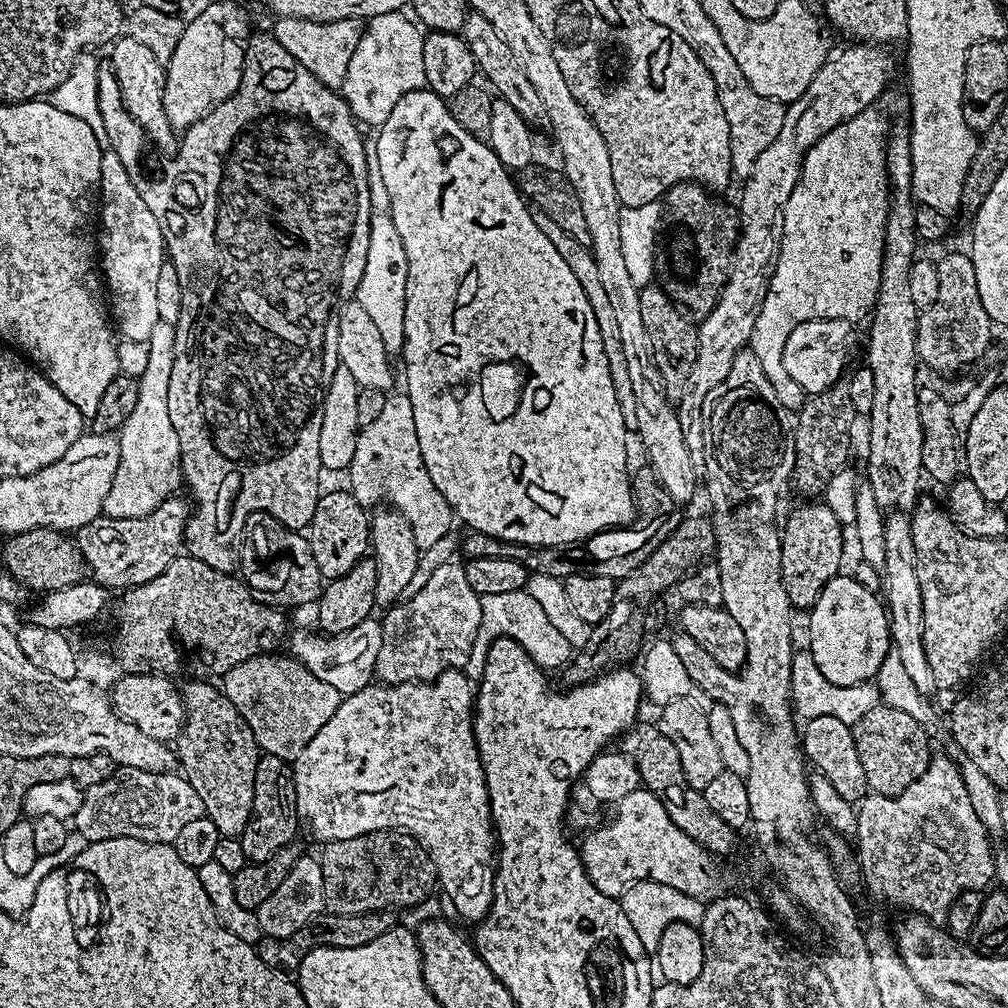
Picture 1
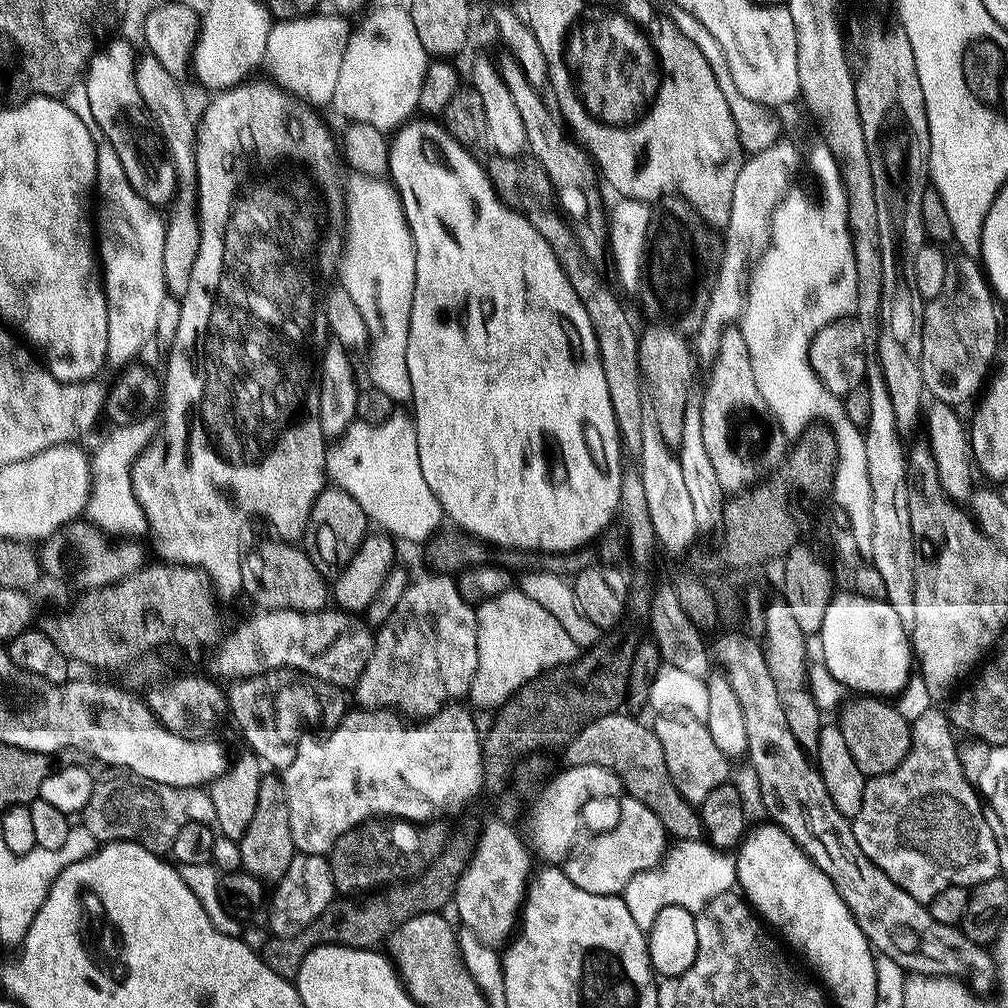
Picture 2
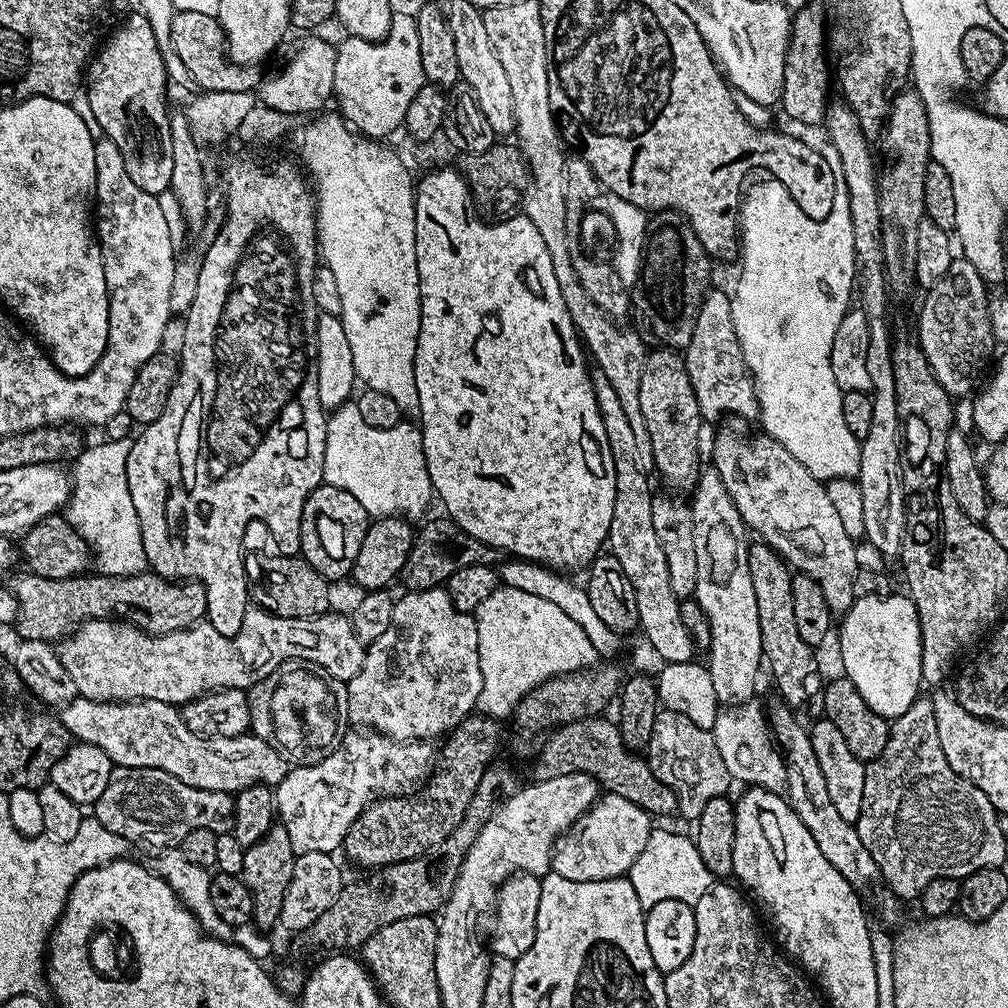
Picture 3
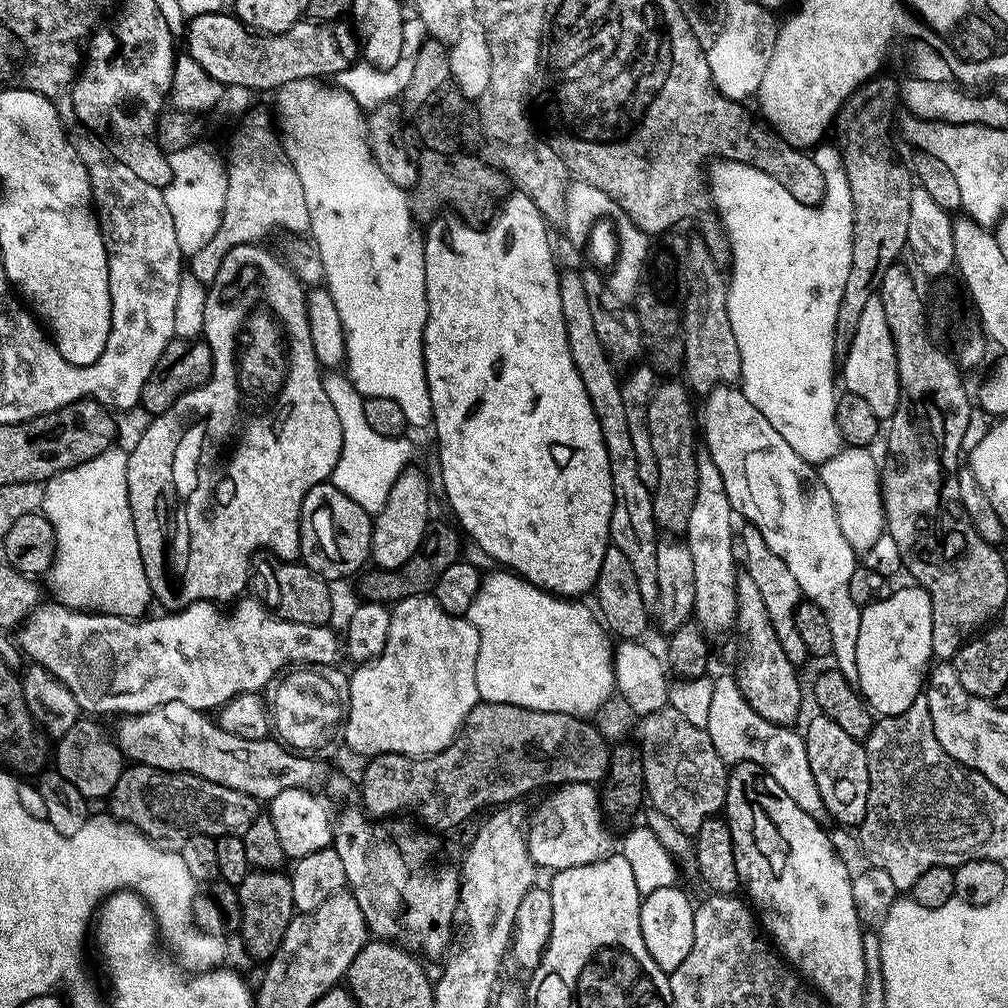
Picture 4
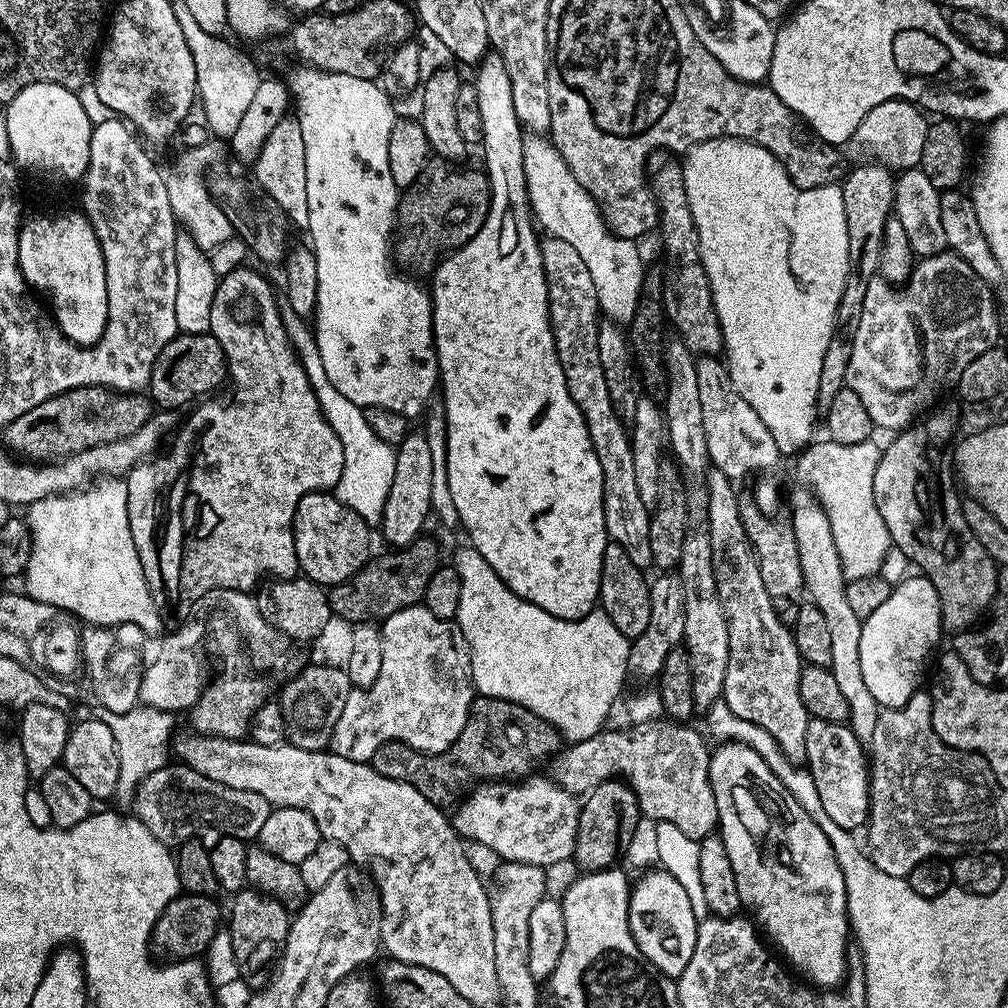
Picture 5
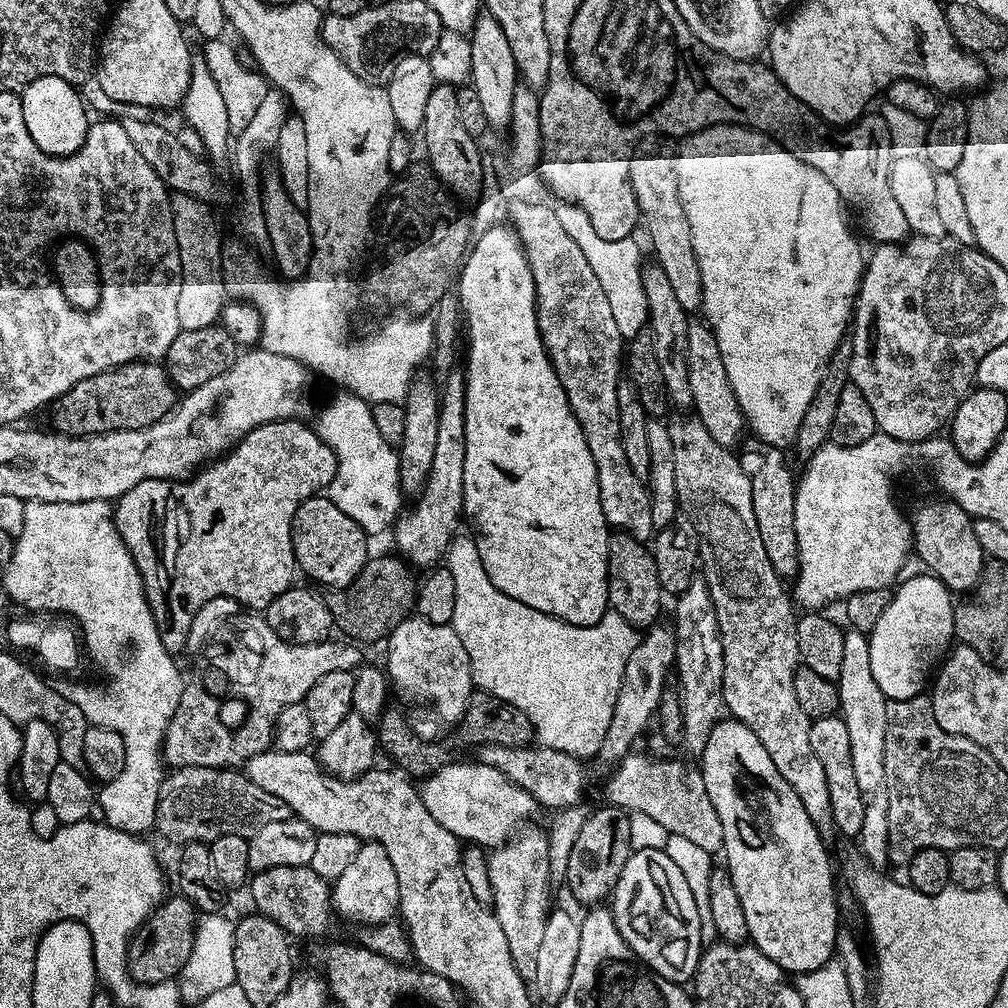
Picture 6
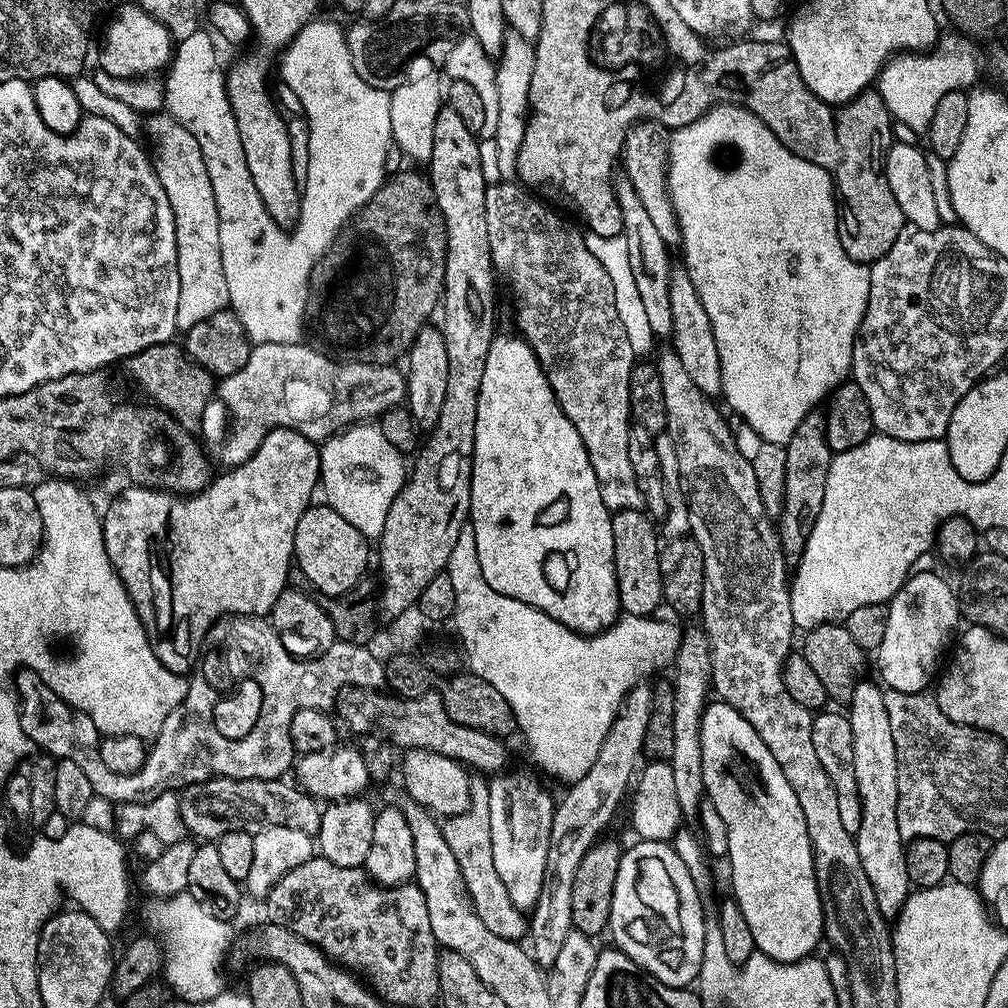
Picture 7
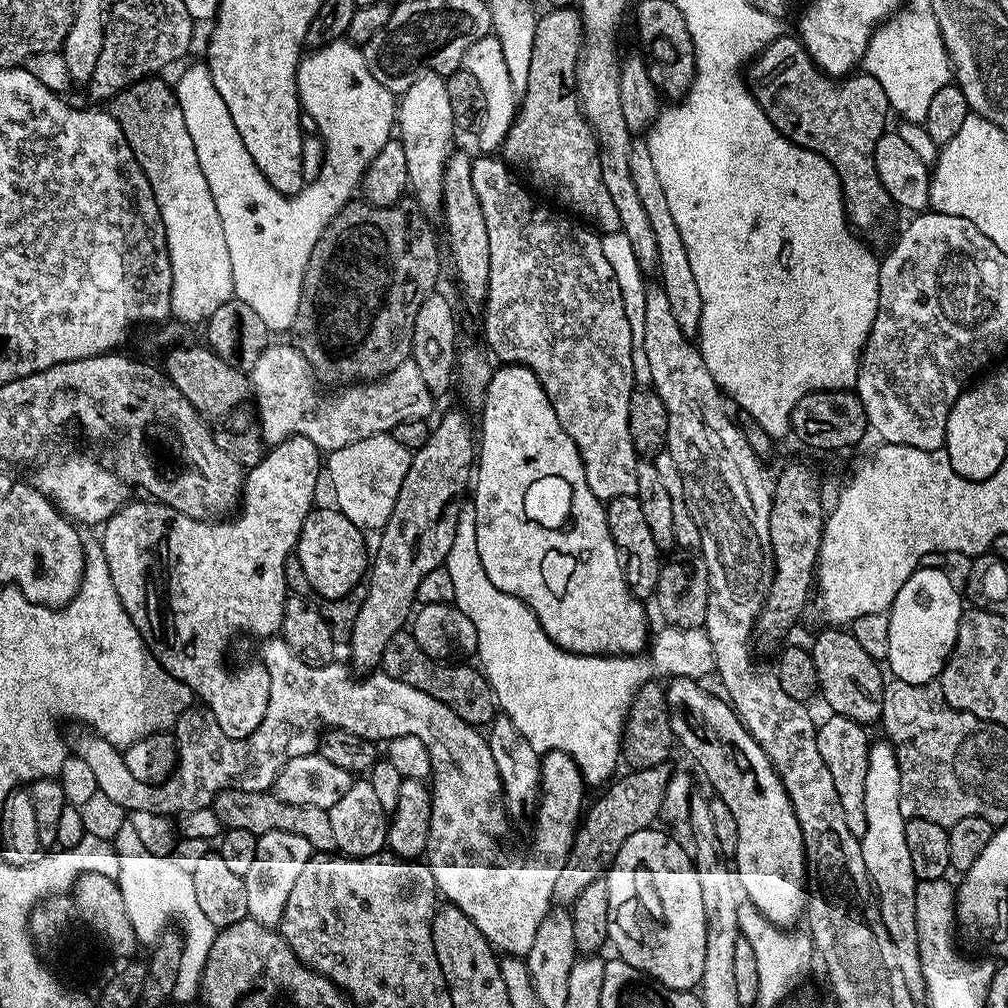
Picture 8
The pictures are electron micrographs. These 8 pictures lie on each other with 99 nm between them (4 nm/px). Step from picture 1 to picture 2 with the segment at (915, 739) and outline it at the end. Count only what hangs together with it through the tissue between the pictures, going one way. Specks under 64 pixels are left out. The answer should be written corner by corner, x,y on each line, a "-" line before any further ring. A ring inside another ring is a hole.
872,694
852,699
856,700
849,699
839,709
838,727
842,730
842,738
846,738
846,746
854,757
854,763
858,765
858,770
862,770
865,778
890,774
890,770
897,768
910,750
910,721
903,717
895,703
887,699

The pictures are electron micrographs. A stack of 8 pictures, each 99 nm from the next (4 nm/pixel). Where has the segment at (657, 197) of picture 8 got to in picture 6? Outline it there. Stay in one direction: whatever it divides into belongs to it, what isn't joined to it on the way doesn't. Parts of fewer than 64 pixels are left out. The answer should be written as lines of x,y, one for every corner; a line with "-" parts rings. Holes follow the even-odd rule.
704,322
690,323
690,338
686,342
686,354
690,362
690,394
692,408
696,419
710,430
710,438
714,438
723,448
732,448
746,432
746,421
738,402
734,398
734,390
726,378
726,366
722,366
722,354
718,350
718,338

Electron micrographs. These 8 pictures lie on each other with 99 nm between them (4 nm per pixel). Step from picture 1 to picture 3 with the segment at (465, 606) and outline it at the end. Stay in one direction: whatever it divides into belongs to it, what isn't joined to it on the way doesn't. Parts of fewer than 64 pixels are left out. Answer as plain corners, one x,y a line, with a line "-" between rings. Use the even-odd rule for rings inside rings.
447,587
427,588
421,592
411,590
403,593
404,597
399,597
394,606
394,618
390,618
390,626
382,638
378,638
373,644
367,645
362,670
354,674
352,680
347,681
348,686
348,719
353,725
363,726
365,729
380,732
392,740
402,740
405,742
432,742
435,736
443,737
451,733
453,728
473,715
474,709
480,702
480,691
482,690
482,666
480,665
480,655
478,654
478,626
475,615
458,610
454,602
450,602
450,594

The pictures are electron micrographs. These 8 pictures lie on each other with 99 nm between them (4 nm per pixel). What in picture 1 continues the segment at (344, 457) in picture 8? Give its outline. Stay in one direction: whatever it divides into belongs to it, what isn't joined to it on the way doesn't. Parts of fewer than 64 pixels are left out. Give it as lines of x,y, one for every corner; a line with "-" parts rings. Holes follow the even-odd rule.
406,394
389,395
382,414
370,426
360,429
352,465
346,469
347,476
352,483
350,491
360,504
380,506
387,502
399,510
421,550
438,542
442,534
453,531
452,508
446,498
438,494
438,486
430,482
430,474
426,474
426,466
420,457
418,434
414,430
414,410

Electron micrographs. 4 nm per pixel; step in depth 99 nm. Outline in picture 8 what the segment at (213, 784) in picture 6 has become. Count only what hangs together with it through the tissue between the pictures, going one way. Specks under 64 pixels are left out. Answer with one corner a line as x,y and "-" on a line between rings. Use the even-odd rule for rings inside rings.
227,788
216,795
214,816
224,823
225,829
250,830
250,834
254,834
257,838
267,832
282,830
286,834
302,834
302,838
306,838
306,842
310,842
310,846
317,853
332,854
337,851
334,830
330,830
327,808
294,806
290,802
282,802
271,791
247,792
241,788

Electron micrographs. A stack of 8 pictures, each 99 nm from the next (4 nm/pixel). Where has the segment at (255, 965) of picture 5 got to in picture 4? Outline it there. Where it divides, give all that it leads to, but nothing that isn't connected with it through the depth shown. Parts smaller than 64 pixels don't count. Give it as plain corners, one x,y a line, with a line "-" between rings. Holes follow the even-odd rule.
252,870
238,886
238,891
242,906
238,935
253,961
267,962
278,950
282,934
286,934
286,926
290,926
294,915
291,875
284,870

